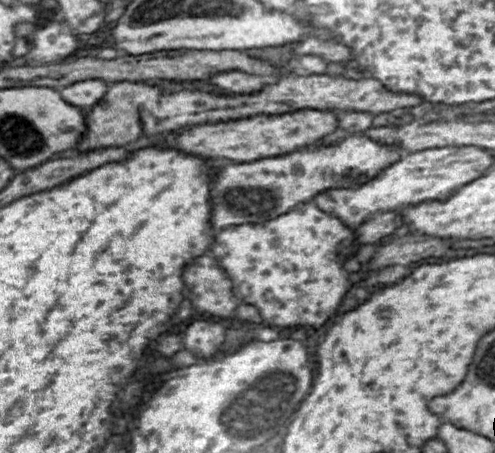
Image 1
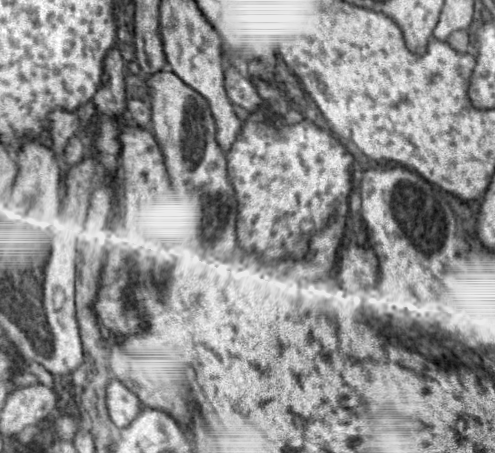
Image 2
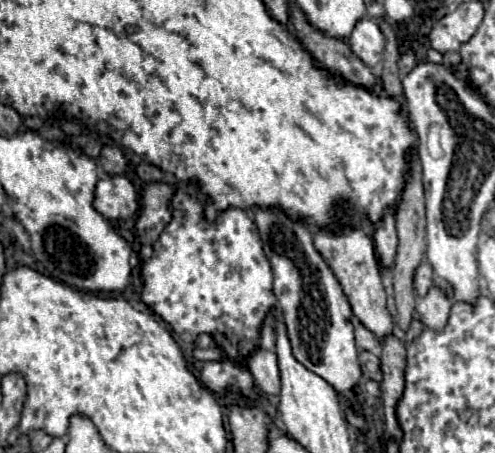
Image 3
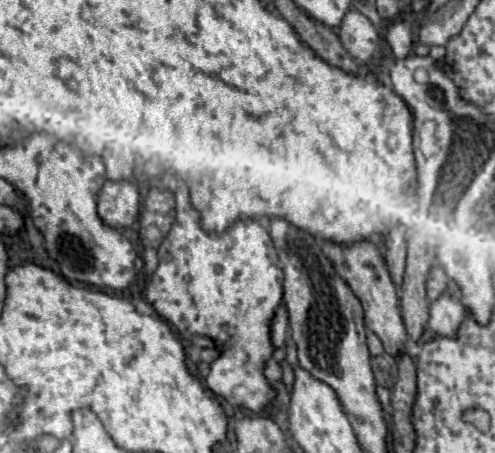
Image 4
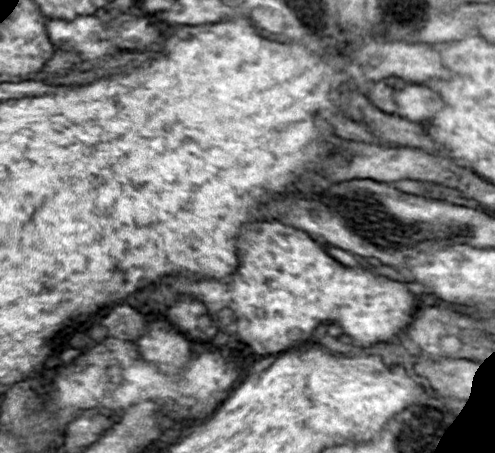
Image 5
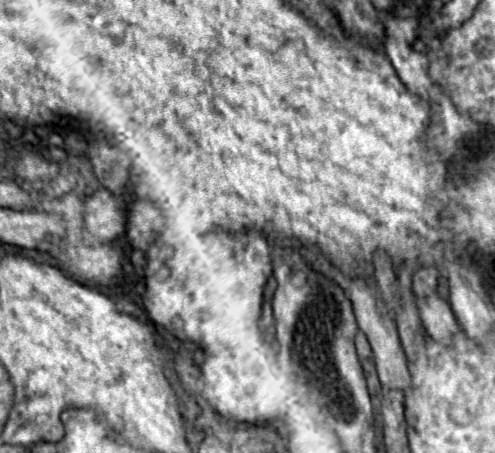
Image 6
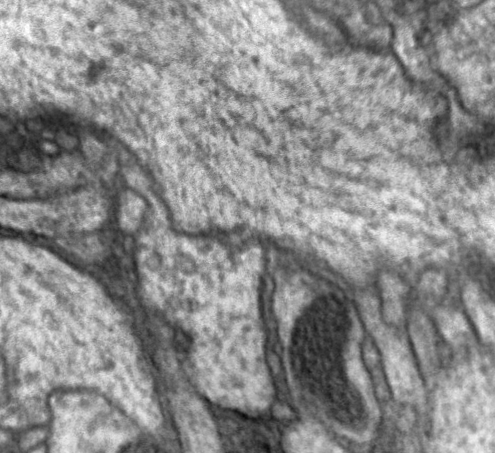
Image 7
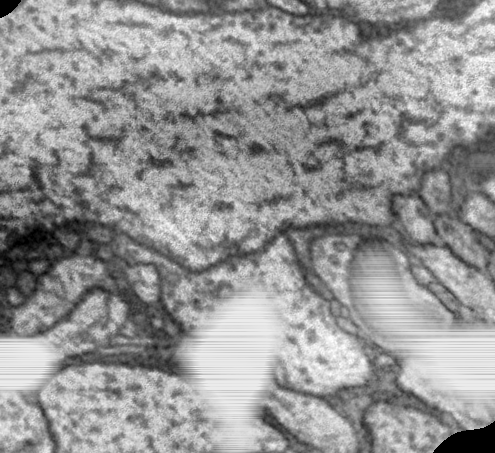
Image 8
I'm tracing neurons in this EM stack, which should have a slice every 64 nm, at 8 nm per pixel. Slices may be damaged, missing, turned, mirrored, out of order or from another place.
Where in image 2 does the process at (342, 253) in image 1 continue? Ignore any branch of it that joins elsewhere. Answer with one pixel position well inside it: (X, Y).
(292, 175)

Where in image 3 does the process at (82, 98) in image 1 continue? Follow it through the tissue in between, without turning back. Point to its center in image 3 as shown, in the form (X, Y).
(368, 42)

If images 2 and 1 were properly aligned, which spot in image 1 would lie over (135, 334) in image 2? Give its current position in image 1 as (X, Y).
(149, 111)

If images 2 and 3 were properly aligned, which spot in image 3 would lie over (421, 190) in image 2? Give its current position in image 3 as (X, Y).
(72, 278)

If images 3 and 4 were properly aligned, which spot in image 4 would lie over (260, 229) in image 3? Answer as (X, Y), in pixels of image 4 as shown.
(269, 231)

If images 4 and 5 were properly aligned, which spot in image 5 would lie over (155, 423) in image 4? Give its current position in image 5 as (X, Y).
(369, 403)

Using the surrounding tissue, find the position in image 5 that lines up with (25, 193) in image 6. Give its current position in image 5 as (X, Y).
(99, 407)

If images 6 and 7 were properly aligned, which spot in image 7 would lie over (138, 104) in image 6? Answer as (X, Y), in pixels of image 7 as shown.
(143, 108)

